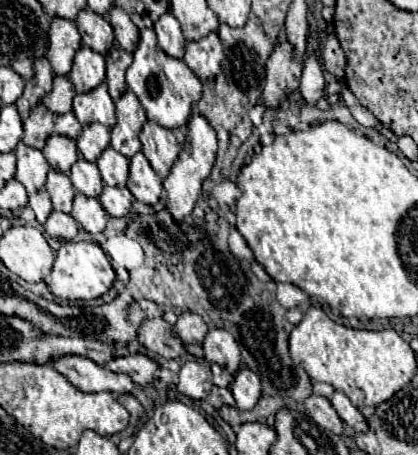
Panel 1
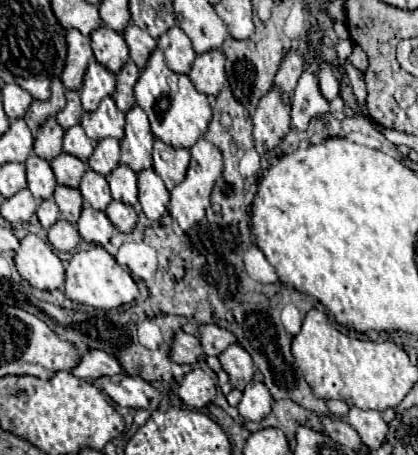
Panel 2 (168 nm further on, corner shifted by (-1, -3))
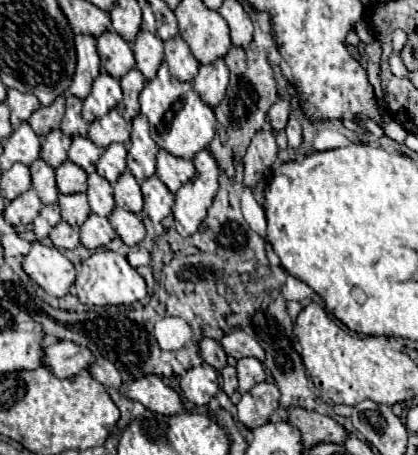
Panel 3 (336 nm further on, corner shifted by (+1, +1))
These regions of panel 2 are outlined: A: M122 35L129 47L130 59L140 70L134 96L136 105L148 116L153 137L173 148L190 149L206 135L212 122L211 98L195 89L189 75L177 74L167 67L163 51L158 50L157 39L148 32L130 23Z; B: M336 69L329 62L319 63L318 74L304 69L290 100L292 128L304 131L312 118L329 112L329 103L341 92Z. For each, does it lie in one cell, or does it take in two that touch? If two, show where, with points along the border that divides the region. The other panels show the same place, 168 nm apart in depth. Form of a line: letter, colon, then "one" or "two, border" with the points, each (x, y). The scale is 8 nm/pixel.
A: two, border (157, 49), (147, 58), (141, 71)
B: two, border (316, 74), (318, 90), (329, 102)

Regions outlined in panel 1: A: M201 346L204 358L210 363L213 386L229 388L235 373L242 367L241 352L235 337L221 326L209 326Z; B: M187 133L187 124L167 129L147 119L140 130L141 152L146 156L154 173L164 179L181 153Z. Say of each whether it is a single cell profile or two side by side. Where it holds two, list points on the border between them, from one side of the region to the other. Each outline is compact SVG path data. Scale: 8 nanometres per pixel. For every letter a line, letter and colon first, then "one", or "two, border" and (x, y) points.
A: two, border (210, 364), (215, 362), (234, 374)
B: one

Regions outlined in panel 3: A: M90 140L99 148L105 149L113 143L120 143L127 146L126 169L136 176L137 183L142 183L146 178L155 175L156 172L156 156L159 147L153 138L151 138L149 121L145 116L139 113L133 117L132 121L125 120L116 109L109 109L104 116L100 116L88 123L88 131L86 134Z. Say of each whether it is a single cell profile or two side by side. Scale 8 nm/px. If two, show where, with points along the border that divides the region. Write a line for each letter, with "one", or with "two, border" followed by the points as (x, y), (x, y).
A: two, border (131, 122), (129, 134), (128, 146)

